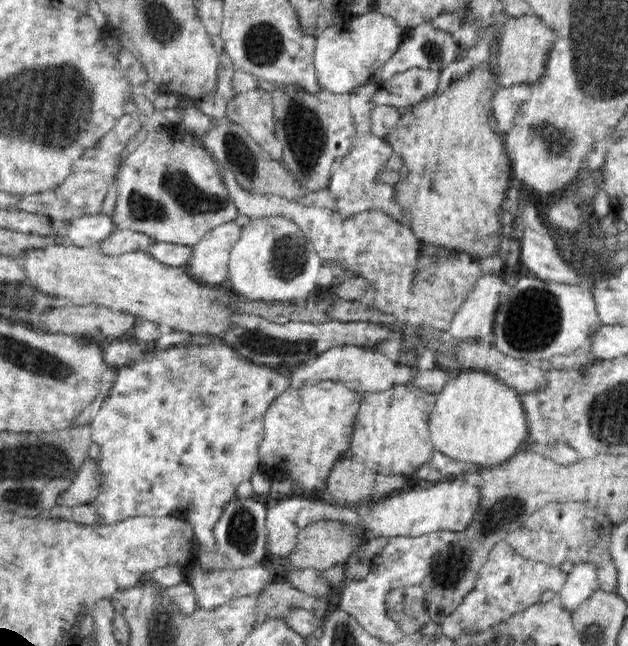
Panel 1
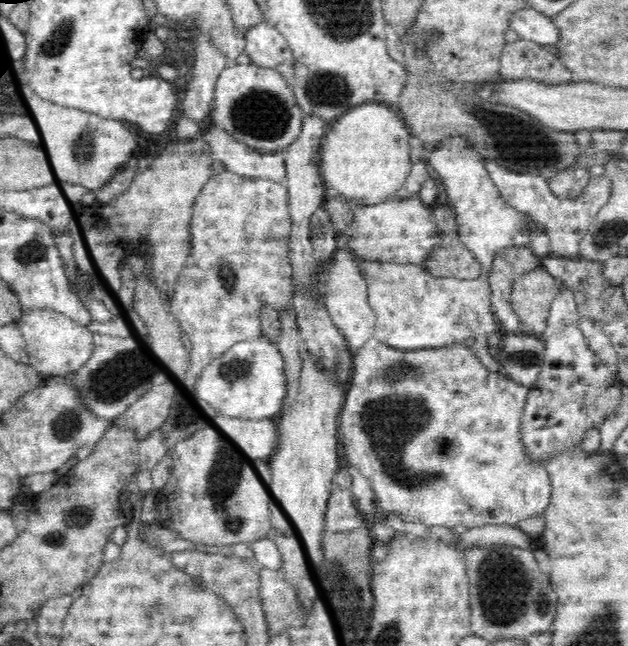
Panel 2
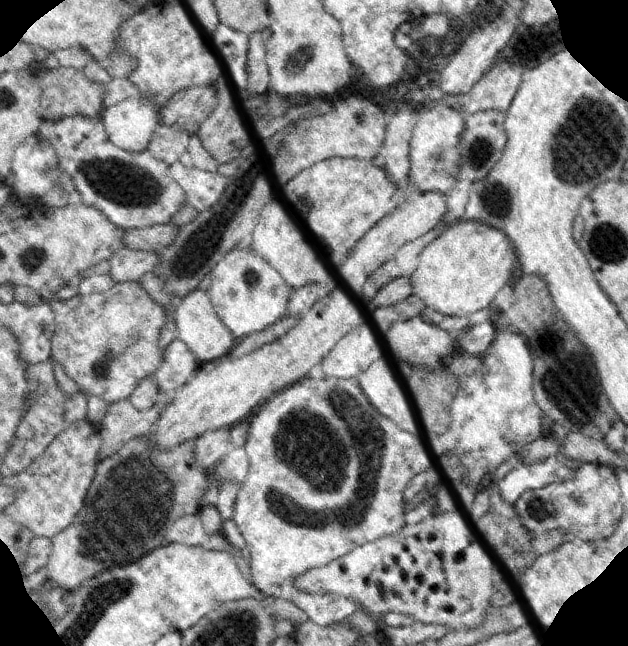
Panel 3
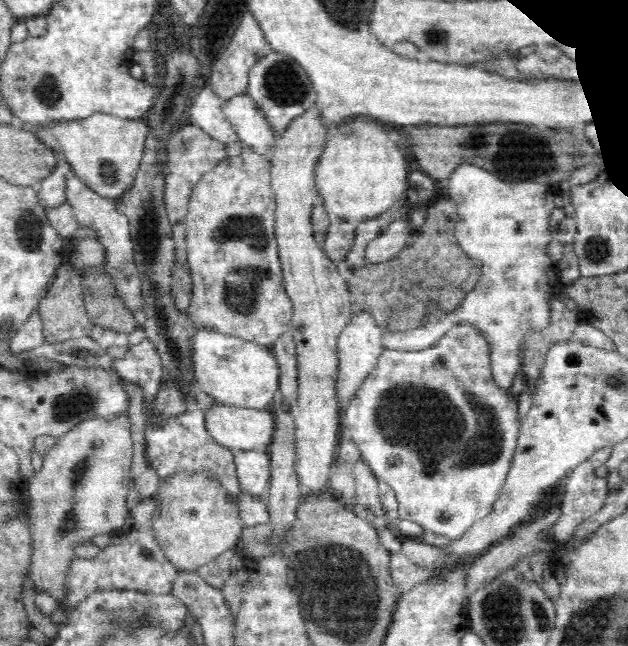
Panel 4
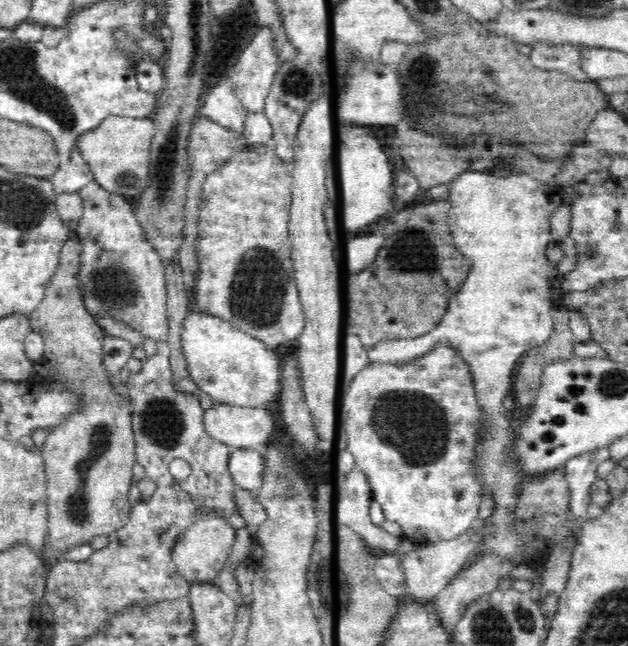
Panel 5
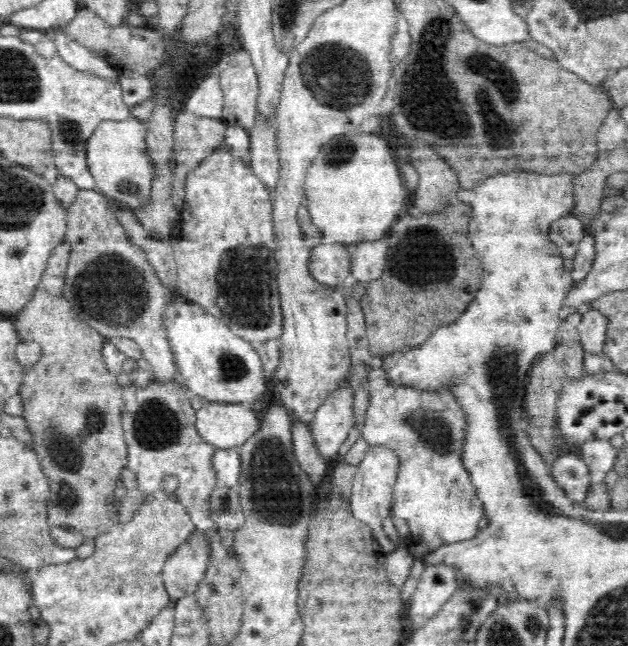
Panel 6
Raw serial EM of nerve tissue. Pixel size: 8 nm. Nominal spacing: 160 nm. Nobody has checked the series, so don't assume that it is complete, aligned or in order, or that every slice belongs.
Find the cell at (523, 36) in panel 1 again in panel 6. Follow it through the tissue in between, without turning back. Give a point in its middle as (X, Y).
(27, 144)

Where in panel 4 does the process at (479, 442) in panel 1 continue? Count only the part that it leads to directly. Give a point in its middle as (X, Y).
(362, 173)

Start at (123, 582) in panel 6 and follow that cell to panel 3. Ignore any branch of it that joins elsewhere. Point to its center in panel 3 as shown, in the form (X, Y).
(34, 326)

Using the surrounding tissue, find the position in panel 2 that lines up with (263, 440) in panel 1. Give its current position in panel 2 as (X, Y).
(434, 352)

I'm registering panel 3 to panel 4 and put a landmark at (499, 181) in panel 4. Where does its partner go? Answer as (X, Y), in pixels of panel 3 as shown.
(530, 386)

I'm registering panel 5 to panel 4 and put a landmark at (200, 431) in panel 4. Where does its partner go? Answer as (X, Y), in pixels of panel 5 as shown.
(204, 431)

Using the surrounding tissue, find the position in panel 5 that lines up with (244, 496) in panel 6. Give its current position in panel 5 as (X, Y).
(253, 496)

